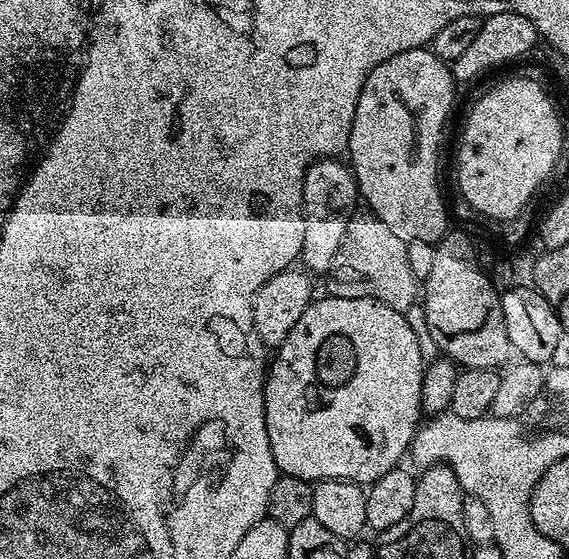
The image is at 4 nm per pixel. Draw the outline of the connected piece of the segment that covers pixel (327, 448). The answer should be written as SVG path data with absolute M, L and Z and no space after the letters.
M328 295L322 296L323 299L314 300L307 307L307 311L303 311L303 315L299 315L299 323L295 323L295 327L291 327L291 335L287 335L287 339L283 339L281 345L276 346L274 355L271 357L271 364L267 369L267 376L265 378L265 422L267 423L267 439L271 443L271 455L275 455L275 463L277 464L278 474L286 477L298 477L310 483L319 481L354 481L356 485L362 487L369 487L373 481L379 479L392 469L398 468L402 464L401 456L410 452L413 444L413 437L417 434L417 430L423 421L423 410L421 408L421 388L425 382L425 366L427 362L421 358L419 351L419 339L415 339L415 331L411 331L411 323L407 323L404 313L395 311L391 307L387 307L383 303L379 303L375 299L347 299L346 297L330 297Z

